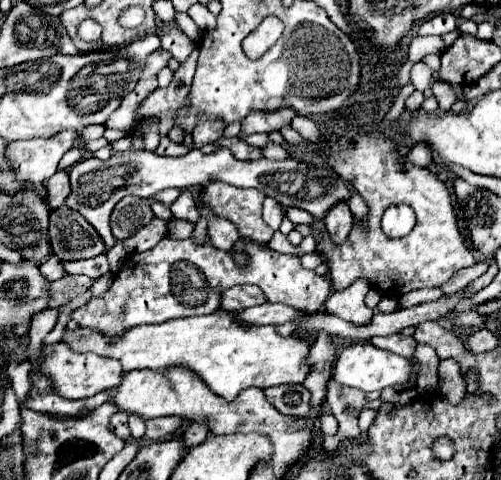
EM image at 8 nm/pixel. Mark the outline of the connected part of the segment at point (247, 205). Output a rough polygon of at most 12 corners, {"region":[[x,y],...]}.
{"region":[[210,181],[202,191],[242,237],[268,243],[274,231],[260,221],[266,195]]}

